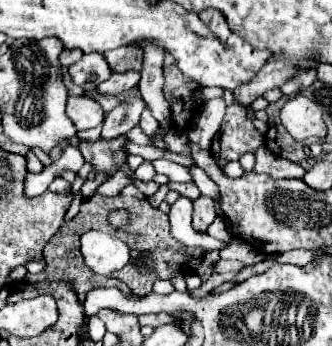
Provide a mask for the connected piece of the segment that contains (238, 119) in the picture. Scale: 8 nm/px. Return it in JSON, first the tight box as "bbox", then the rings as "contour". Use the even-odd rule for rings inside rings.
{"bbox":[211,106,265,168],"contour":[[[229,106],[229,112],[229,120],[223,122],[211,144],[211,154],[221,168],[233,160],[239,160],[245,152],[257,150],[265,140],[251,120],[247,120],[243,106]]]}

